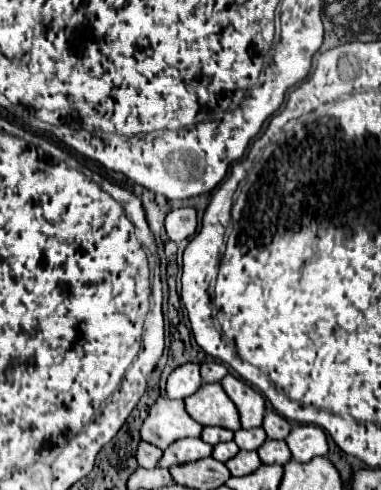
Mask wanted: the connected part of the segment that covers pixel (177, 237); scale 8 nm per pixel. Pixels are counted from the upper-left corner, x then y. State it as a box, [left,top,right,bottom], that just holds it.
[165,207,197,243]

